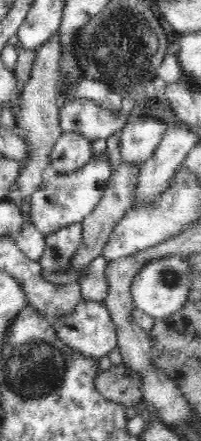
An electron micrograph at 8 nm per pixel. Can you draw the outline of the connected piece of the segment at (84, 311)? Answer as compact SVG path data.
M82 298L77 307L69 314L54 320L54 326L57 327L58 338L62 344L66 344L72 350L79 352L84 357L100 358L110 354L115 347L118 347L118 335L116 326L111 321L110 312L106 304L102 301L84 300Z

